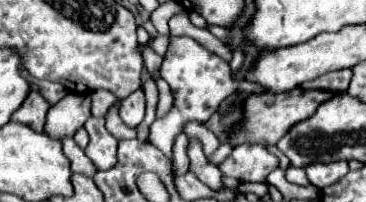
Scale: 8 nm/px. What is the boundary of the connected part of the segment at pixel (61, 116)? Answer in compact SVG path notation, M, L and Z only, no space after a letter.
M67 93L61 101L51 105L47 115L45 133L53 139L73 135L91 117L91 95L89 93Z

